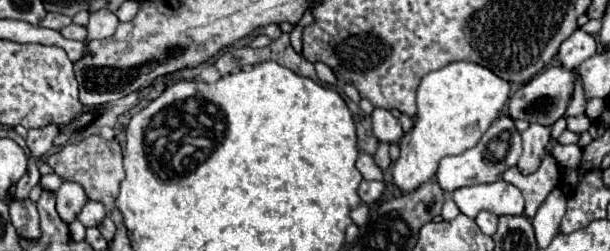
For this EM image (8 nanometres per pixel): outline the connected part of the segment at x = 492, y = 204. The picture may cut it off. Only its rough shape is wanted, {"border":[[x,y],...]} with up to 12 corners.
{"border":[[505,180],[457,188],[461,214],[521,216],[523,196]]}

